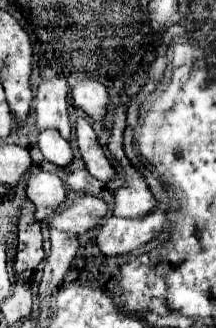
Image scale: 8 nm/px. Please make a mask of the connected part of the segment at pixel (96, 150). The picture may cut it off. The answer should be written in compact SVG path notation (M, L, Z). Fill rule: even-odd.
M77 119L77 127L75 127L75 135L77 135L77 143L79 143L79 151L83 155L83 161L89 169L89 173L99 179L99 181L111 181L115 179L115 169L111 165L111 161L107 159L103 147L97 141L95 131L91 129L87 119Z

